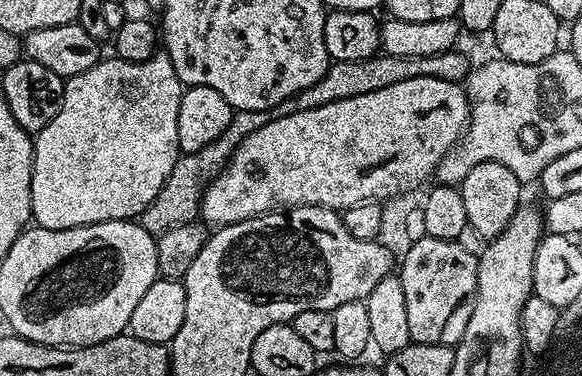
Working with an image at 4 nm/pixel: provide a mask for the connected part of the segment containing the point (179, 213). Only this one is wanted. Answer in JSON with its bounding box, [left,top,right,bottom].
[139,96,300,238]

